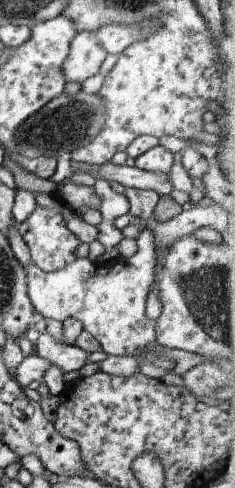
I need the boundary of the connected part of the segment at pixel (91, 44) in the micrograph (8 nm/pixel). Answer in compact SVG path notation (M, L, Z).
M97 31L78 32L72 40L68 55L63 63L65 81L82 83L99 73L100 65L109 54L97 41Z

